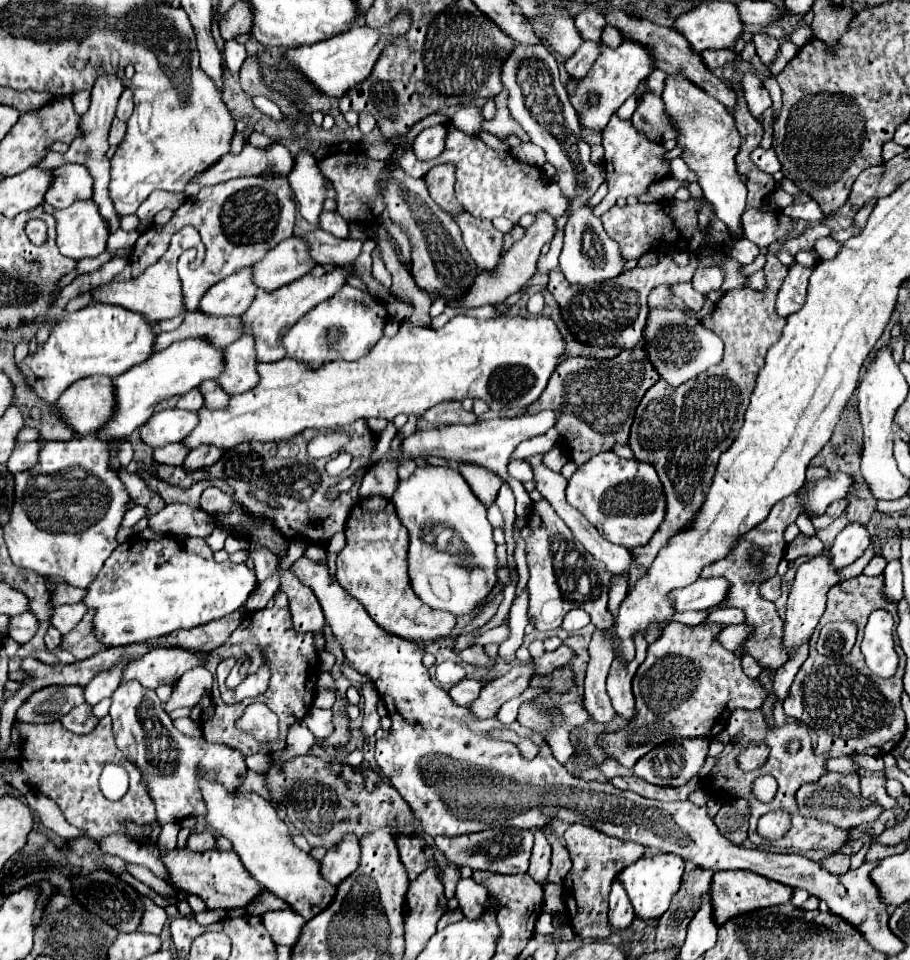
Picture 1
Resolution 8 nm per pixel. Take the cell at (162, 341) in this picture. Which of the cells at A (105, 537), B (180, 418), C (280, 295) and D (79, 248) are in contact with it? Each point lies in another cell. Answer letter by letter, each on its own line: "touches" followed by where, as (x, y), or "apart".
A: touches (189, 338)
B: apart
C: touches (240, 325)
D: apart

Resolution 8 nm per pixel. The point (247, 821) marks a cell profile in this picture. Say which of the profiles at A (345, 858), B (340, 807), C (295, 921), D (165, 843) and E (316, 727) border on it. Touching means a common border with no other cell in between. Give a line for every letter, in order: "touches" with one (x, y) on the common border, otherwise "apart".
A: touches (323, 876)
B: touches (288, 823)
C: touches (298, 914)
D: apart
E: apart

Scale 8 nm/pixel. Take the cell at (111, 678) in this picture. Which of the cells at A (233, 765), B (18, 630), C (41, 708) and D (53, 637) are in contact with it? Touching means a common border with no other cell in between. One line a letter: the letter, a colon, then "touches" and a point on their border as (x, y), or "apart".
A: touches (115, 690)
B: apart
C: touches (83, 695)
D: apart

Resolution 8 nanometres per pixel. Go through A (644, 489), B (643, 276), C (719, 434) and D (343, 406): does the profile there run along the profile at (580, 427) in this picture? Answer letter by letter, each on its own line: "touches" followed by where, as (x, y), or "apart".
A: touches (595, 455)
B: touches (629, 349)
C: touches (636, 409)
D: touches (547, 382)

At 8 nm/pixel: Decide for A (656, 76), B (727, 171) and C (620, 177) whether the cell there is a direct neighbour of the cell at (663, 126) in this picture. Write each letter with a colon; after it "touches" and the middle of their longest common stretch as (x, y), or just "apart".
A: touches (651, 93)
B: touches (669, 116)
C: touches (644, 132)

